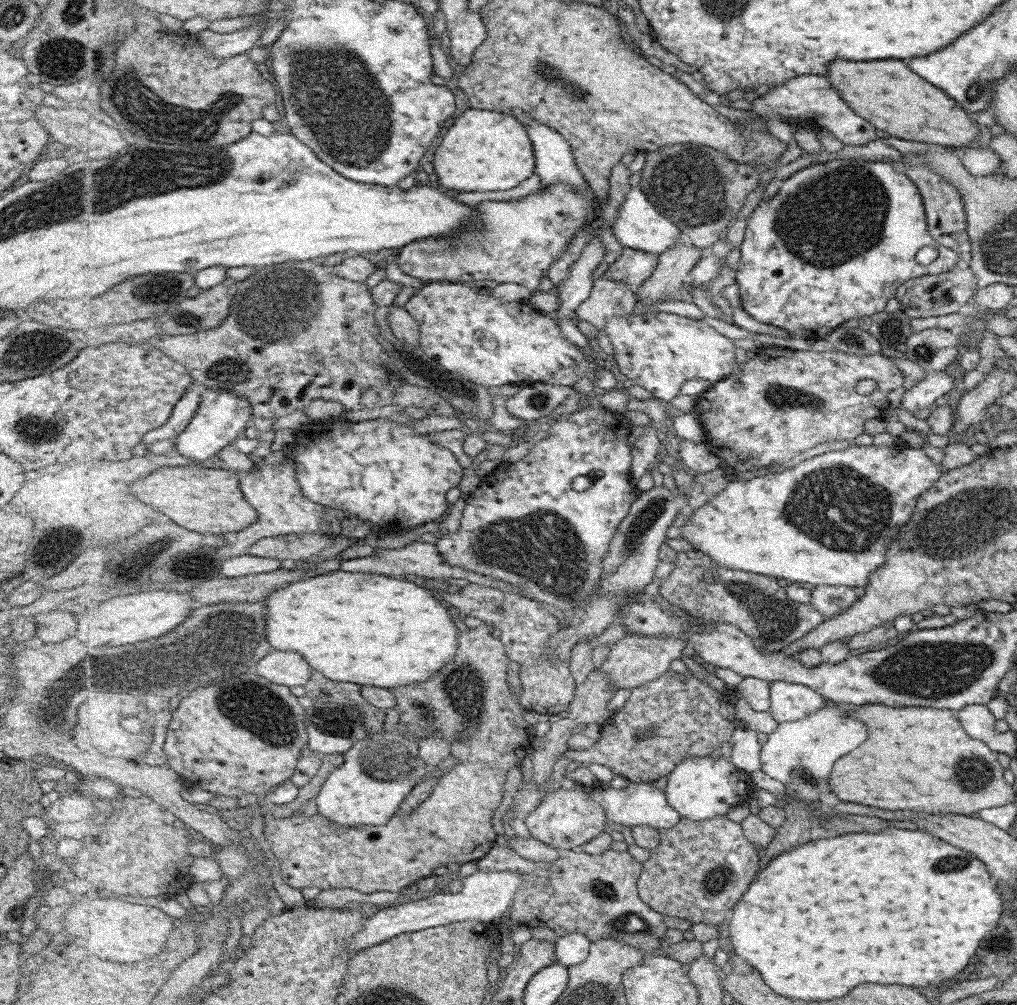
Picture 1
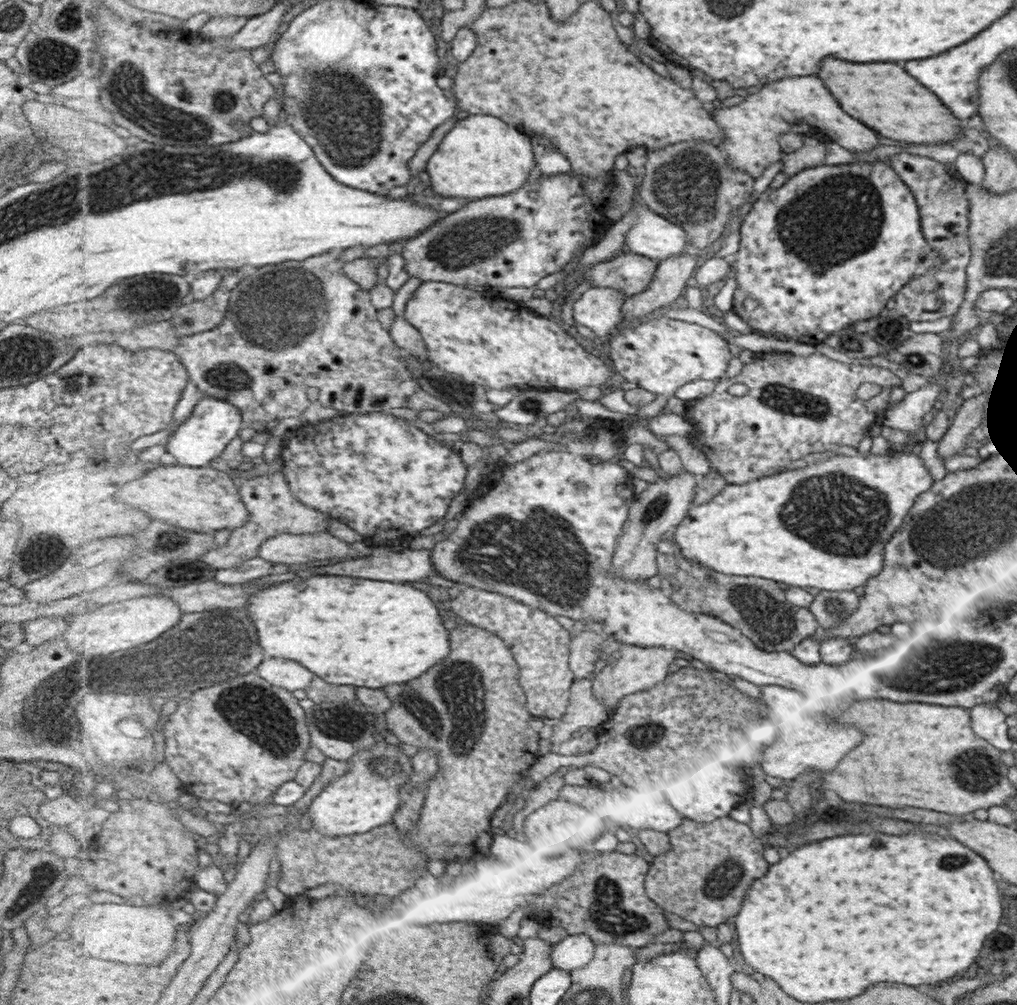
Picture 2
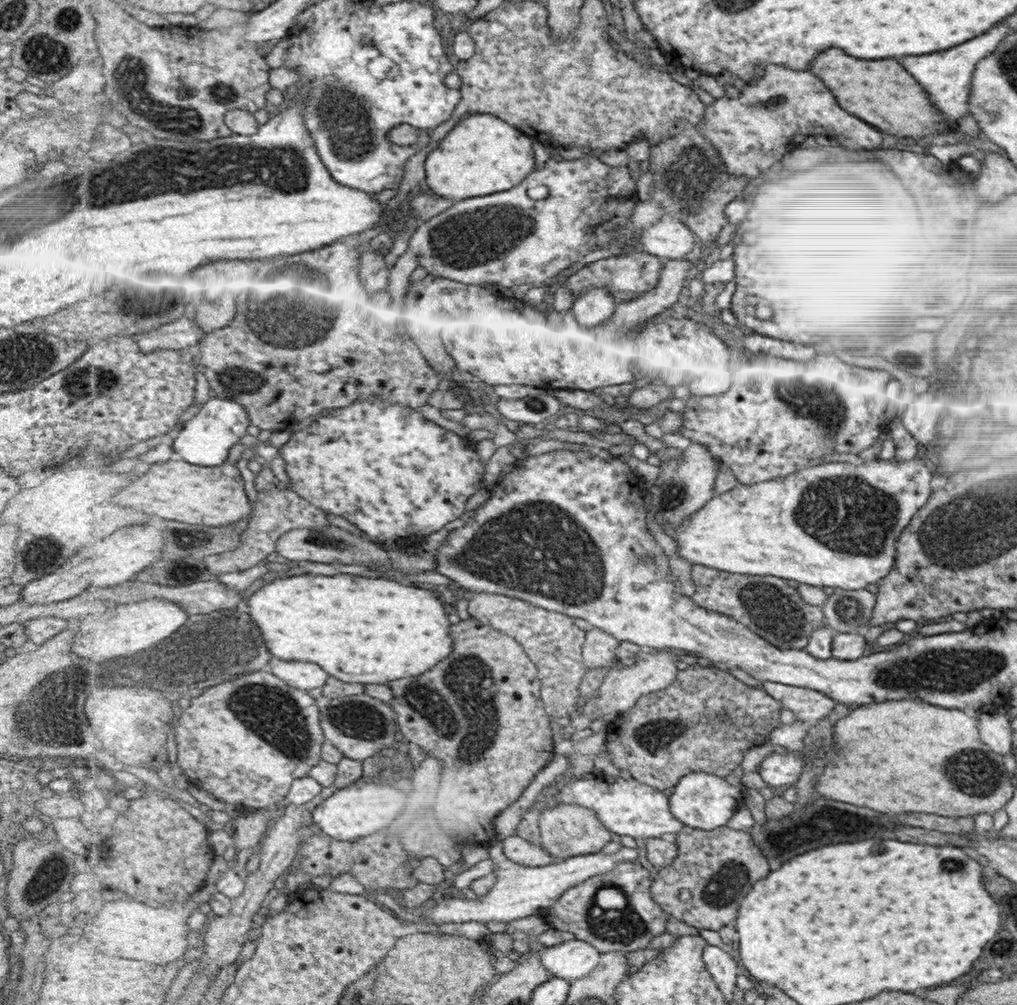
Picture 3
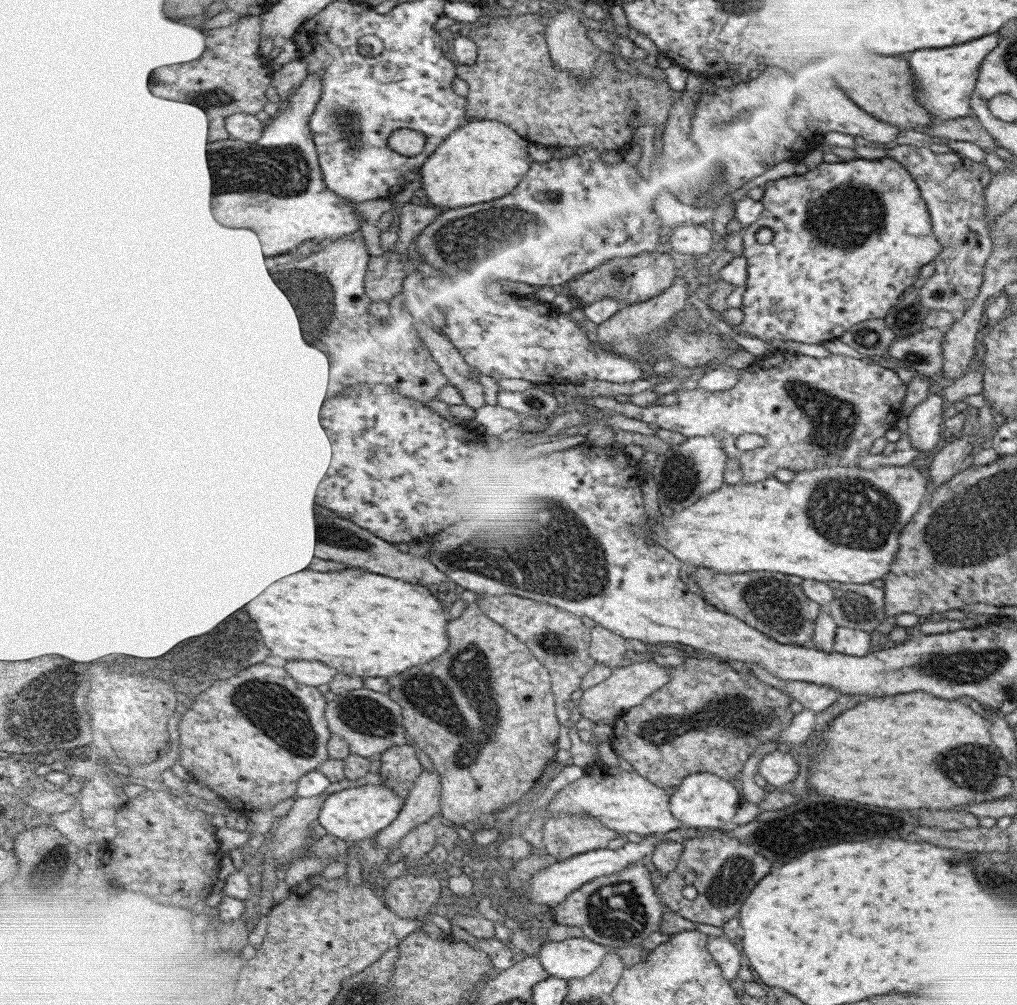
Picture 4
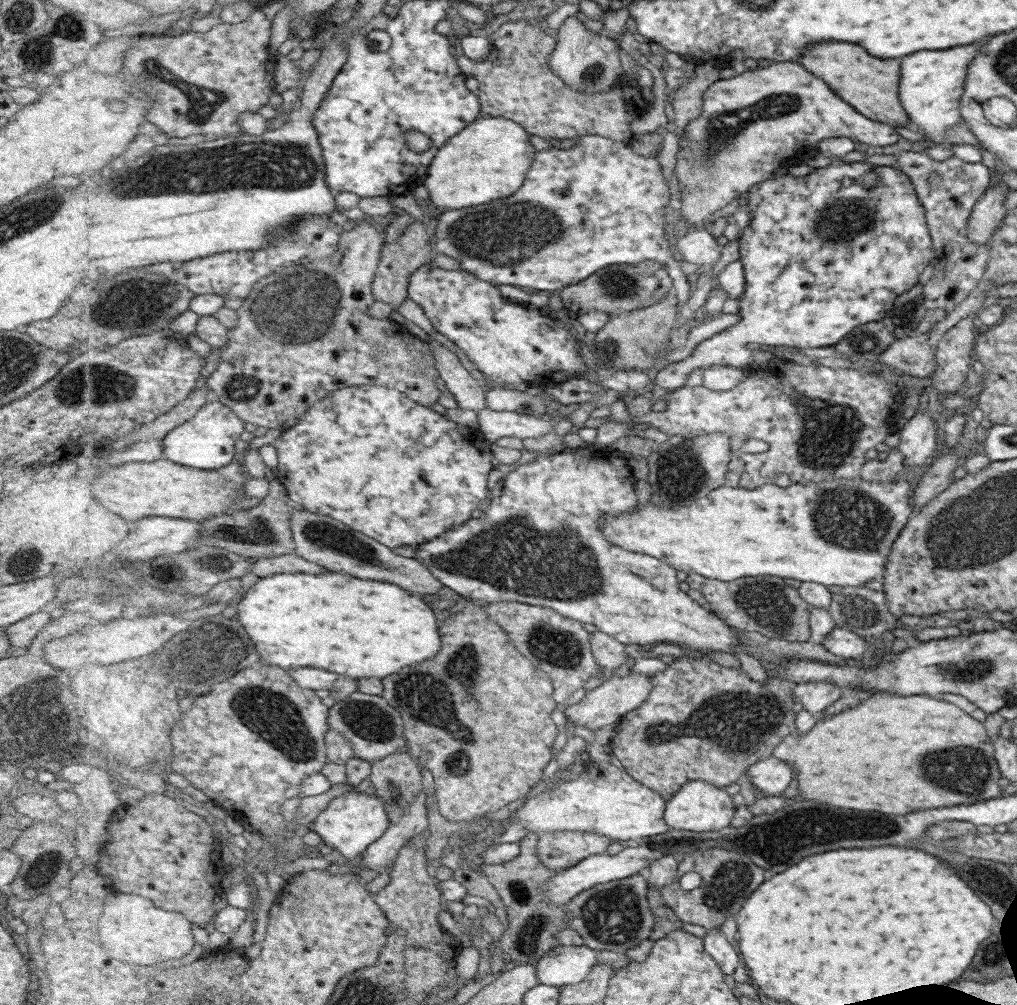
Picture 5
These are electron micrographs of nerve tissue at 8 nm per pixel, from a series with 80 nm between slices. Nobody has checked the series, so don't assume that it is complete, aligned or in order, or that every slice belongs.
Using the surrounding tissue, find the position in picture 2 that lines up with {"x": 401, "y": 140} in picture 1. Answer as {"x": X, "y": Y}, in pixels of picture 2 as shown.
{"x": 397, "y": 143}

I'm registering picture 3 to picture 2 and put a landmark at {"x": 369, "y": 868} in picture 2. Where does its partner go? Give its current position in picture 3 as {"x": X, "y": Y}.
{"x": 378, "y": 866}

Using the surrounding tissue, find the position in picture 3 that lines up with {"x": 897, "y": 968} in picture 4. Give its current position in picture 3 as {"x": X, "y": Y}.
{"x": 896, "y": 973}

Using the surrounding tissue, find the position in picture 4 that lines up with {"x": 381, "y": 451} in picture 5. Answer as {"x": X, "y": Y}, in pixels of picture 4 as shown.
{"x": 387, "y": 447}

